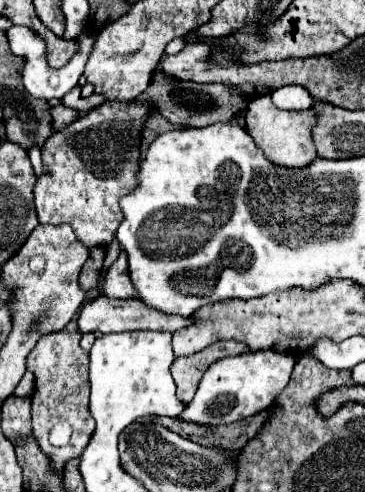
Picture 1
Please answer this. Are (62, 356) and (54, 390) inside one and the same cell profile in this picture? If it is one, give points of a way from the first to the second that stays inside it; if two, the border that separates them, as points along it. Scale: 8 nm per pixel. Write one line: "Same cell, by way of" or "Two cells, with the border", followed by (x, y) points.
Same cell, by way of (60, 373)

